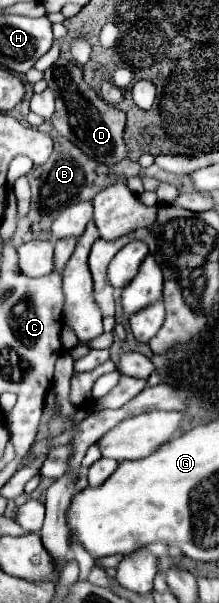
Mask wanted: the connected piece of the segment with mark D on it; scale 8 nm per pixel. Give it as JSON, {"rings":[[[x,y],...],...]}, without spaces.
{"rings":[[[58,58],[56,64],[44,72],[44,78],[48,82],[48,88],[56,94],[56,112],[52,116],[52,126],[64,138],[68,138],[82,152],[86,152],[86,156],[92,156],[92,160],[100,164],[114,166],[128,158],[128,150],[124,144],[126,114],[98,98],[98,94],[84,82],[82,70],[74,62]]]}

